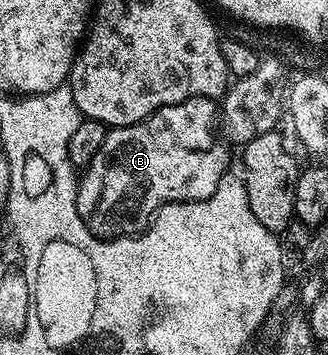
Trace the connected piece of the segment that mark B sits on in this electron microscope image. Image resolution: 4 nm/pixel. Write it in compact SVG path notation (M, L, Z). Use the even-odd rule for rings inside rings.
M191 98L182 100L173 106L164 106L161 110L155 110L150 117L145 118L143 122L135 122L129 126L118 126L109 129L108 135L102 140L102 148L90 160L90 164L83 167L82 173L78 178L76 187L76 207L82 216L82 220L92 229L93 234L97 236L136 236L148 229L156 214L166 205L167 202L201 202L210 196L218 188L222 176L229 173L228 150L229 147L218 137L218 106L211 98Z

